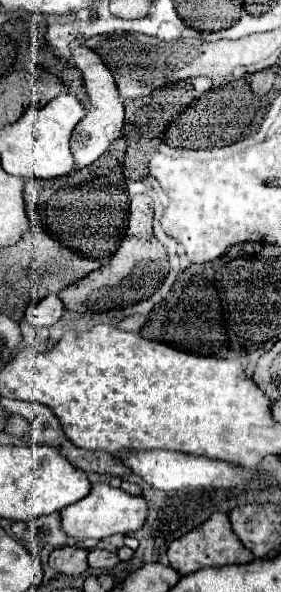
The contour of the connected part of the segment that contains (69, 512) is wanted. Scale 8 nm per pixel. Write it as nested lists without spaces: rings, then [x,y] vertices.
[[[96,484],[92,486],[90,494],[70,506],[66,506],[60,512],[60,526],[62,532],[70,538],[76,540],[86,540],[86,538],[108,538],[112,534],[128,534],[134,532],[142,526],[142,522],[146,520],[146,500],[138,498],[138,496],[130,496],[126,492],[122,492],[120,488],[112,488],[108,484]]]

